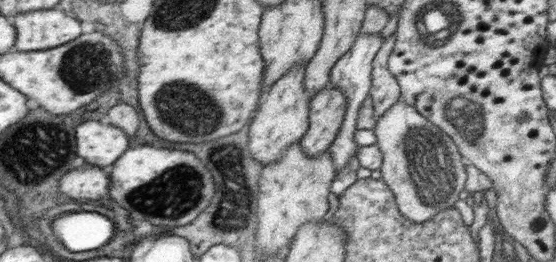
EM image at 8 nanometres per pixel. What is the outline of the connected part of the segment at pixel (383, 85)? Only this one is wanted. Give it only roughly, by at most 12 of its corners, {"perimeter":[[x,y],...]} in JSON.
{"perimeter":[[388,36],[373,65],[371,98],[377,120],[402,98],[389,59]]}

